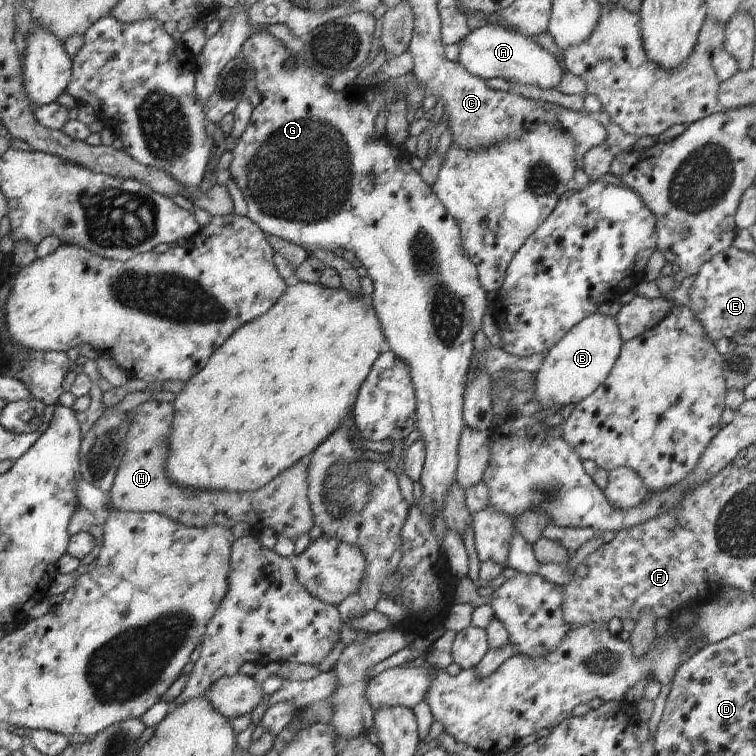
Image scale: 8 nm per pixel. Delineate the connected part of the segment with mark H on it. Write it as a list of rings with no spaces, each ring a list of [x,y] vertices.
[[[154,399],[141,403],[127,414],[129,427],[125,436],[125,449],[109,490],[112,506],[117,511],[132,511],[137,513],[156,513],[171,518],[187,527],[205,527],[218,525],[231,529],[238,522],[246,522],[253,528],[270,527],[278,536],[296,540],[300,535],[310,532],[315,525],[311,506],[307,497],[309,482],[307,481],[307,466],[300,460],[291,464],[282,473],[277,474],[268,484],[255,491],[209,491],[191,489],[177,485],[167,473],[165,463],[169,452],[169,434],[173,426],[175,410],[171,403],[159,402]]]

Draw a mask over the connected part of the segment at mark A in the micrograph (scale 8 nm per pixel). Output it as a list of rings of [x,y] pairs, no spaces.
[[[486,24],[470,31],[459,46],[459,63],[474,76],[481,79],[503,78],[504,80],[531,84],[538,88],[558,88],[565,69],[560,59],[550,54],[534,39],[525,37],[502,25]]]

